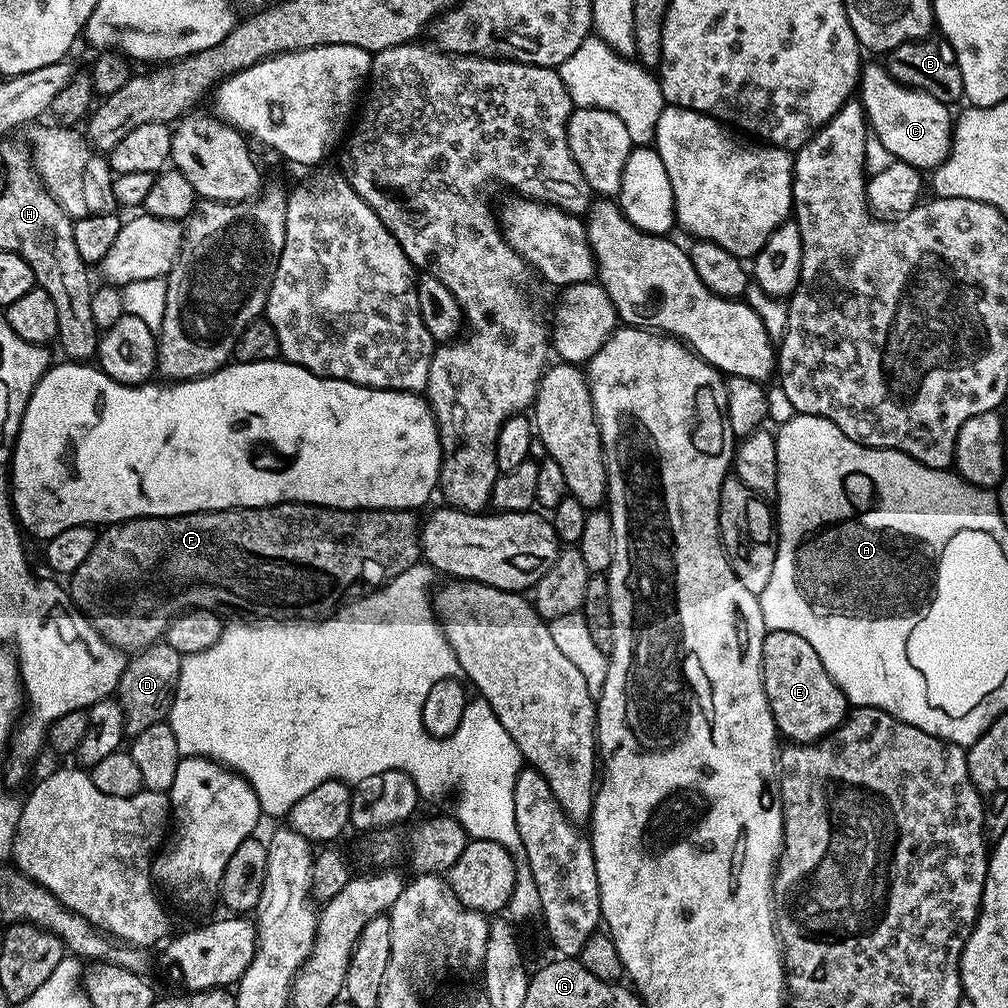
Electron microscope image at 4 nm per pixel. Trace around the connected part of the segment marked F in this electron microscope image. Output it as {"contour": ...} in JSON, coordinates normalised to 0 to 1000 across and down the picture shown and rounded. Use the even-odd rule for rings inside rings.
{"contour":[[[267,500],[265,504],[221,504],[219,508],[189,508],[184,512],[144,512],[142,516],[124,516],[122,520],[104,523],[96,531],[93,546],[69,572],[69,590],[75,602],[91,616],[101,633],[124,649],[134,649],[148,643],[162,632],[169,616],[181,607],[192,603],[215,609],[239,607],[242,613],[265,613],[270,617],[313,617],[334,606],[342,594],[341,586],[362,575],[365,581],[380,581],[399,565],[418,555],[417,521],[414,509],[404,504],[324,504],[318,500]]]}

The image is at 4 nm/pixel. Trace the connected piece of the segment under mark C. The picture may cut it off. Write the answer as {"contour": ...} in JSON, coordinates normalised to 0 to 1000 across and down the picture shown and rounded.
{"contour":[[[858,63],[853,68],[853,81],[851,84],[851,98],[857,106],[857,118],[861,120],[864,131],[872,137],[875,145],[883,149],[886,160],[894,163],[902,163],[914,169],[932,168],[933,164],[940,158],[944,150],[944,132],[946,130],[946,118],[942,112],[941,104],[931,101],[918,91],[911,91],[908,87],[900,87],[893,83],[883,72],[876,63]]]}

